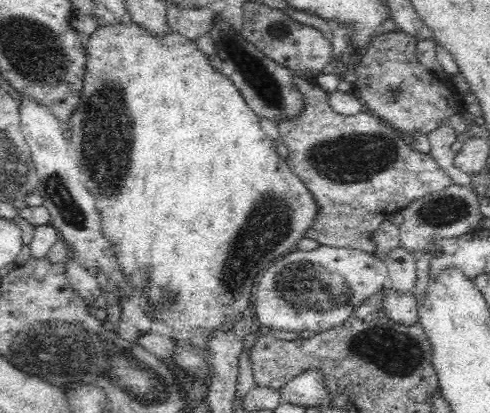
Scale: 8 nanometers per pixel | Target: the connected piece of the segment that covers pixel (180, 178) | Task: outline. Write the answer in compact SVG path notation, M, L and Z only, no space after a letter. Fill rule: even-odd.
M129 21L127 24L118 22L113 25L100 26L97 28L97 31L88 38L84 38L83 48L85 48L85 68L86 68L86 80L83 82L83 92L81 94L81 101L78 106L75 108L74 114L69 121L70 136L68 138L69 143L69 152L73 157L73 160L78 163L79 171L81 174L82 185L88 189L88 192L94 196L94 202L96 204L96 211L100 215L100 220L102 224L102 235L105 236L106 240L109 240L110 247L114 250L114 255L116 255L116 260L118 260L118 268L121 268L122 275L126 276L126 281L132 285L134 288L148 288L148 287L160 287L162 291L162 296L172 296L172 297L163 297L162 300L154 302L154 304L146 304L146 310L144 312L155 312L148 313L148 316L155 320L156 322L162 322L162 324L167 327L172 328L174 333L176 333L175 342L175 354L173 355L173 360L169 363L178 367L178 371L182 371L182 375L186 375L190 382L194 384L206 385L208 388L212 386L212 378L214 372L212 366L212 360L210 360L210 352L208 352L208 342L210 338L218 332L218 330L232 330L238 321L243 319L248 319L250 317L248 310L250 306L250 291L253 290L254 279L258 276L258 273L262 272L266 268L268 263L272 263L274 258L282 256L282 254L288 253L288 248L294 246L300 238L304 238L304 232L306 228L310 227L312 220L314 219L314 214L318 211L318 204L314 201L314 197L310 194L306 185L300 180L286 165L285 162L282 162L282 158L278 155L276 147L274 147L273 140L262 131L262 126L260 126L259 115L256 114L252 109L246 104L244 97L241 95L239 90L236 90L235 84L228 78L224 78L223 74L220 74L220 71L214 72L214 68L210 66L210 62L206 60L206 56L196 48L194 42L190 42L188 37L183 37L178 34L168 34L168 36L154 36L150 35L150 32L146 31L146 28L140 27L140 25ZM194 338L203 339L205 345L199 347L194 344L190 339Z

